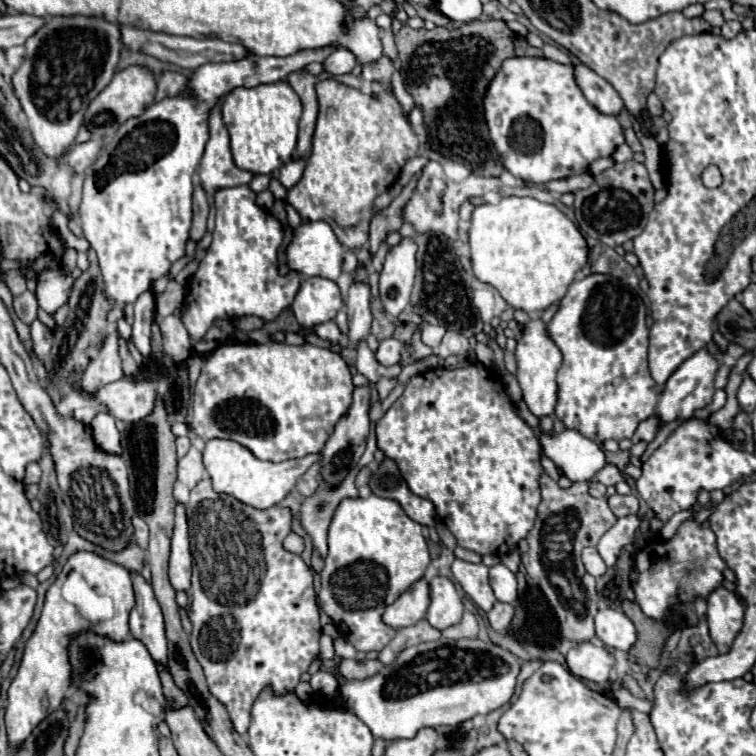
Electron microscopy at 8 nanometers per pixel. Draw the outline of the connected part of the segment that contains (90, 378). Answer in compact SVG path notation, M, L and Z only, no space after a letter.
M112 330L108 340L96 354L96 358L86 368L80 386L88 394L94 394L94 392L98 392L98 388L102 388L110 382L116 382L122 376L124 376L124 372L122 372L122 362L118 356L118 332Z

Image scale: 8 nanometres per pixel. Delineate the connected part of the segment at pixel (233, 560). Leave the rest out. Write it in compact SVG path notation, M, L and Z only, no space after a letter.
M202 480L190 494L188 526L192 546L192 586L186 592L190 606L188 618L192 622L190 646L200 662L210 694L226 706L236 732L246 734L250 724L252 704L262 690L270 688L274 694L294 692L300 676L318 656L318 640L322 634L316 594L312 588L312 572L298 554L282 548L282 540L290 534L290 510L272 506L256 510L240 504L236 498L216 494L210 480Z

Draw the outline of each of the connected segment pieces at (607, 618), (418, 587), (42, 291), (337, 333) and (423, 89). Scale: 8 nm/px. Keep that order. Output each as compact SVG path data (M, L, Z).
M600 610L594 616L596 622L596 636L608 646L616 650L628 652L636 642L636 628L630 618L620 610Z
M418 580L414 586L410 586L394 604L390 604L382 616L384 624L390 628L406 628L418 624L428 610L430 590L426 580Z
M58 266L58 268L44 268L42 272L38 272L36 280L38 280L36 286L38 306L50 316L54 316L58 308L68 304L74 278L70 276L70 272Z
M324 322L324 324L318 324L316 326L316 334L324 340L330 340L330 342L338 342L340 346L348 346L348 336L336 326L336 322Z
M474 20L458 30L414 30L404 24L396 32L394 40L398 48L400 74L404 74L406 90L424 114L430 148L440 156L466 166L478 176L500 176L504 166L494 144L490 148L484 96L506 58L514 58L518 54L542 56L542 50L530 46L526 38L512 32L504 20Z

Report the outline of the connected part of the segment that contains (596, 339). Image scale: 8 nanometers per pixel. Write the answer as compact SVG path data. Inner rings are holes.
M590 274L580 282L572 282L568 294L560 302L560 310L548 322L548 334L564 356L558 370L556 416L566 424L566 428L578 430L582 436L600 444L610 438L632 438L636 426L654 416L658 386L648 368L646 306L632 288L606 274Z

